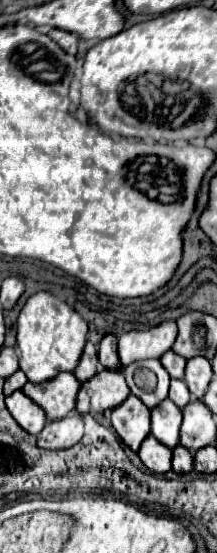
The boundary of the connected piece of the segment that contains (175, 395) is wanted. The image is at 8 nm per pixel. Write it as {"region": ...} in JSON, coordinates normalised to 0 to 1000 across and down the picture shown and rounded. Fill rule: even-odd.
{"region":[[[797,685],[797,689],[788,689],[779,722],[788,722],[816,736],[834,736],[834,740],[843,740],[862,729],[880,729],[880,725],[889,725],[889,718],[880,718],[880,711],[871,711],[862,696],[853,696],[843,689],[825,689],[825,685]]]}

